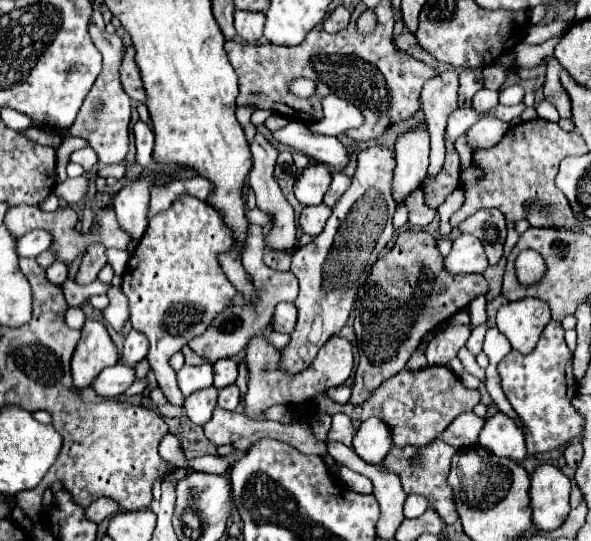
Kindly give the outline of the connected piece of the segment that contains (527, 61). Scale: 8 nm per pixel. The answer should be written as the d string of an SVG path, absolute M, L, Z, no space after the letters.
M562 35L552 37L550 41L544 41L544 45L524 45L524 43L516 45L514 51L516 51L518 67L528 67L528 69L536 67L542 59L546 59L548 55L554 53L554 47L556 47L556 43L560 41L560 37L562 37Z

